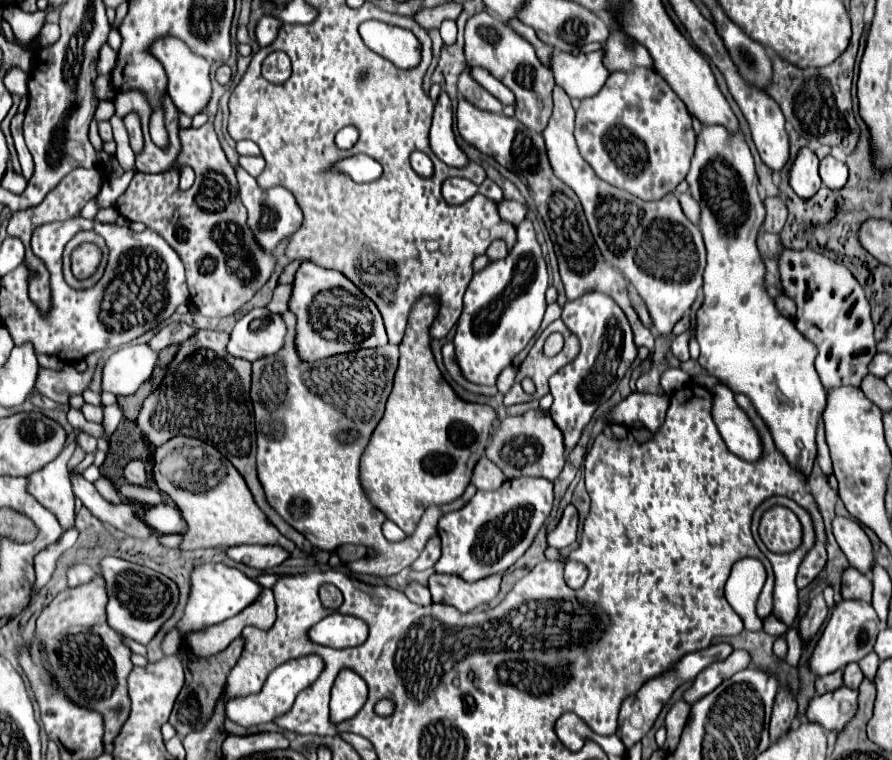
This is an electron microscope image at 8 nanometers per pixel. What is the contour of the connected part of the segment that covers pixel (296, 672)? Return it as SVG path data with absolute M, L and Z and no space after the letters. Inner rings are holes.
M303 656L299 660L289 660L287 664L279 666L269 680L263 684L261 692L255 696L245 696L245 698L231 698L225 702L225 712L227 716L241 724L241 726L255 726L255 724L263 724L263 722L273 722L275 718L283 716L285 712L289 712L291 704L295 702L295 696L309 686L311 682L315 682L315 678L321 674L323 670L323 662L317 660L317 656Z

